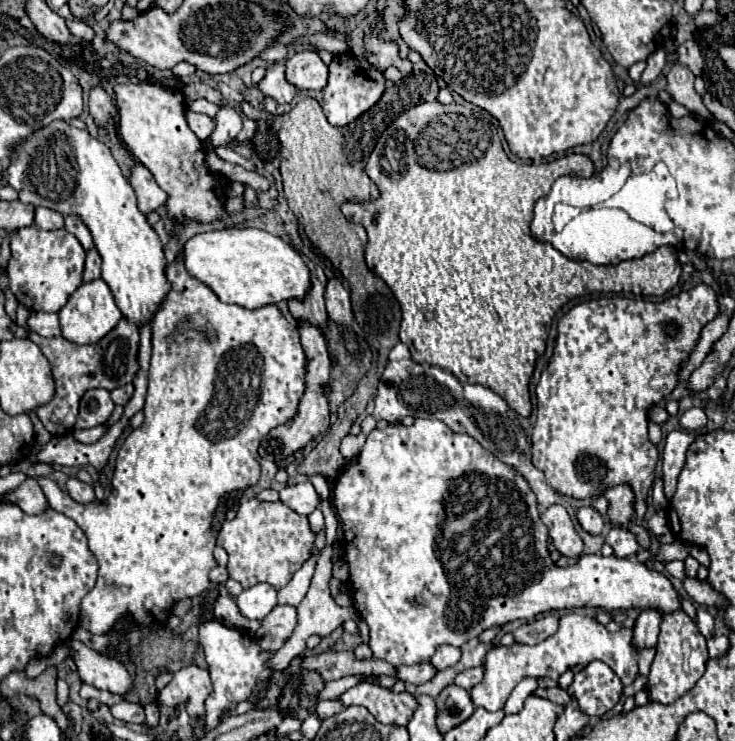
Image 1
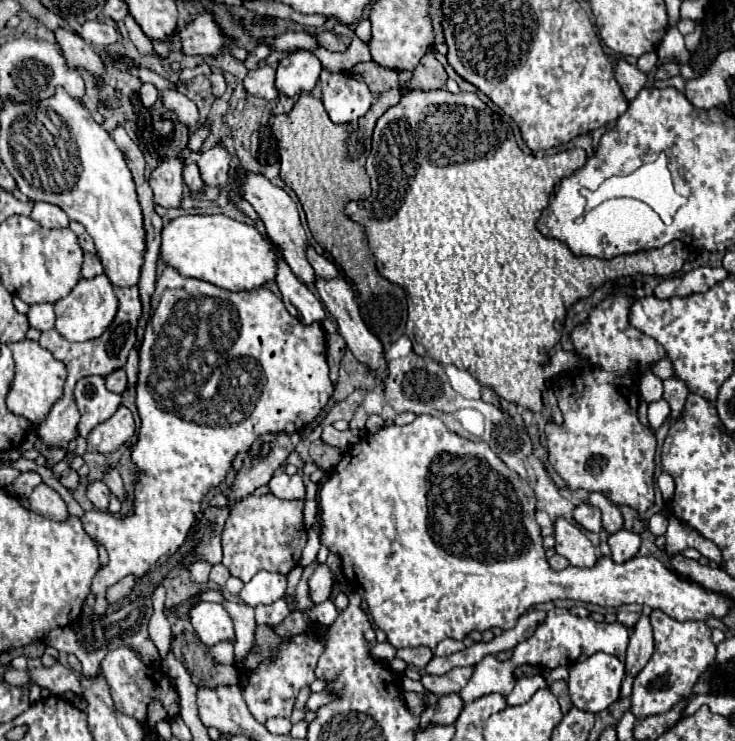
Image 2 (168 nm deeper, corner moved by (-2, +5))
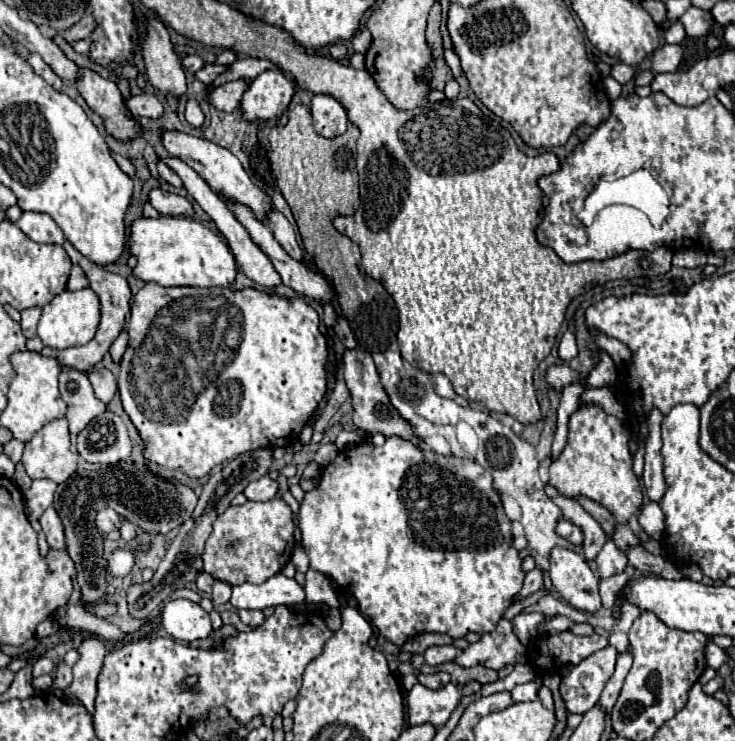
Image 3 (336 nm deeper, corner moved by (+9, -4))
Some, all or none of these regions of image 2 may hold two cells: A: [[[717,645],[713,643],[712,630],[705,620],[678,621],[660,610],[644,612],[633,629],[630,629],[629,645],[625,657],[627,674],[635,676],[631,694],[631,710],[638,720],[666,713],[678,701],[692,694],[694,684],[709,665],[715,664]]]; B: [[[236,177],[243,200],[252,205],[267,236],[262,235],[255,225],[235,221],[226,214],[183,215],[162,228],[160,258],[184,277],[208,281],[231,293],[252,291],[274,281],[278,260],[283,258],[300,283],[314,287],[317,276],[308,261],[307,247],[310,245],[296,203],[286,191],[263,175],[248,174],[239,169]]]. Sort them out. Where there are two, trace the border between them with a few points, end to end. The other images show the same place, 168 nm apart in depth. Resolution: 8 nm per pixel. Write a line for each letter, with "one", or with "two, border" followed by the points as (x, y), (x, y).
A: two, border (648, 613), (654, 648), (647, 661), (635, 676)
B: two, border (266, 236), (281, 249), (283, 257)

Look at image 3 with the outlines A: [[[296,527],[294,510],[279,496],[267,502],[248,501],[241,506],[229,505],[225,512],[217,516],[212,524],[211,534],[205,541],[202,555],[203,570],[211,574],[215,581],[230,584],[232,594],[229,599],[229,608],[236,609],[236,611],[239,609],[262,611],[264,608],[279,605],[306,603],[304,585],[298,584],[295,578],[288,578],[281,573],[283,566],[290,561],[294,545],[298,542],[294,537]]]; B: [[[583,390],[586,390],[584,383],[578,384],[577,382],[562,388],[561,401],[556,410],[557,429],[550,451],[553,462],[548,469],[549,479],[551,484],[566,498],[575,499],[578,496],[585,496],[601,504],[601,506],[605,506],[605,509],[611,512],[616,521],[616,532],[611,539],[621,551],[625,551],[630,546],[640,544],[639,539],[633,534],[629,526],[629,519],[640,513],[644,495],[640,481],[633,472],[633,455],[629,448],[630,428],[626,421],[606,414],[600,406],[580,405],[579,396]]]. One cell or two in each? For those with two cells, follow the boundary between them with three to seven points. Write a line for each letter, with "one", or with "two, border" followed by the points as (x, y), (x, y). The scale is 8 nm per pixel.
A: two, border (280, 573), (277, 572), (260, 583), (244, 581), (232, 587)
B: two, border (580, 405), (568, 419), (568, 434), (565, 445), (553, 461)

